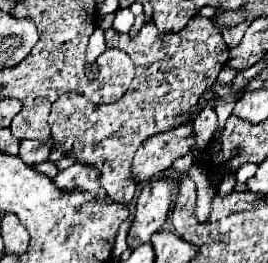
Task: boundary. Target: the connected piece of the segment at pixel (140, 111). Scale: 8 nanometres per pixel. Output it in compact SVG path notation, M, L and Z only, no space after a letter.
M203 16L191 18L191 22L179 34L159 34L153 20L145 22L143 28L135 36L119 34L119 32L115 32L115 28L109 28L109 30L105 30L105 42L107 42L107 46L121 46L121 50L127 52L127 56L135 64L135 78L133 78L127 94L123 94L123 98L115 100L113 104L93 104L93 102L85 100L83 96L65 94L65 96L57 98L55 104L51 106L49 126L51 126L51 134L53 134L57 148L69 152L76 162L95 164L101 170L101 186L107 192L107 196L113 198L117 203L129 205L137 190L137 182L131 179L131 167L138 147L151 134L167 132L199 112L199 100L215 84L219 70L227 62L229 48L223 42L219 30L215 30L213 22Z

